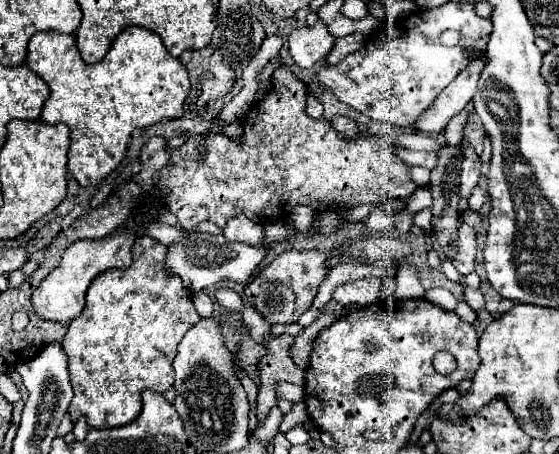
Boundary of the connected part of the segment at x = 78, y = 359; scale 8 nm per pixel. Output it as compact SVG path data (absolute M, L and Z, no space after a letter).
M137 235L131 251L131 267L105 271L91 283L83 313L69 325L63 337L75 391L69 415L73 423L85 417L91 429L131 423L139 415L143 387L157 393L171 389L175 381L171 363L177 355L177 345L199 321L181 279L167 279L161 269L167 253L165 245L149 235Z

